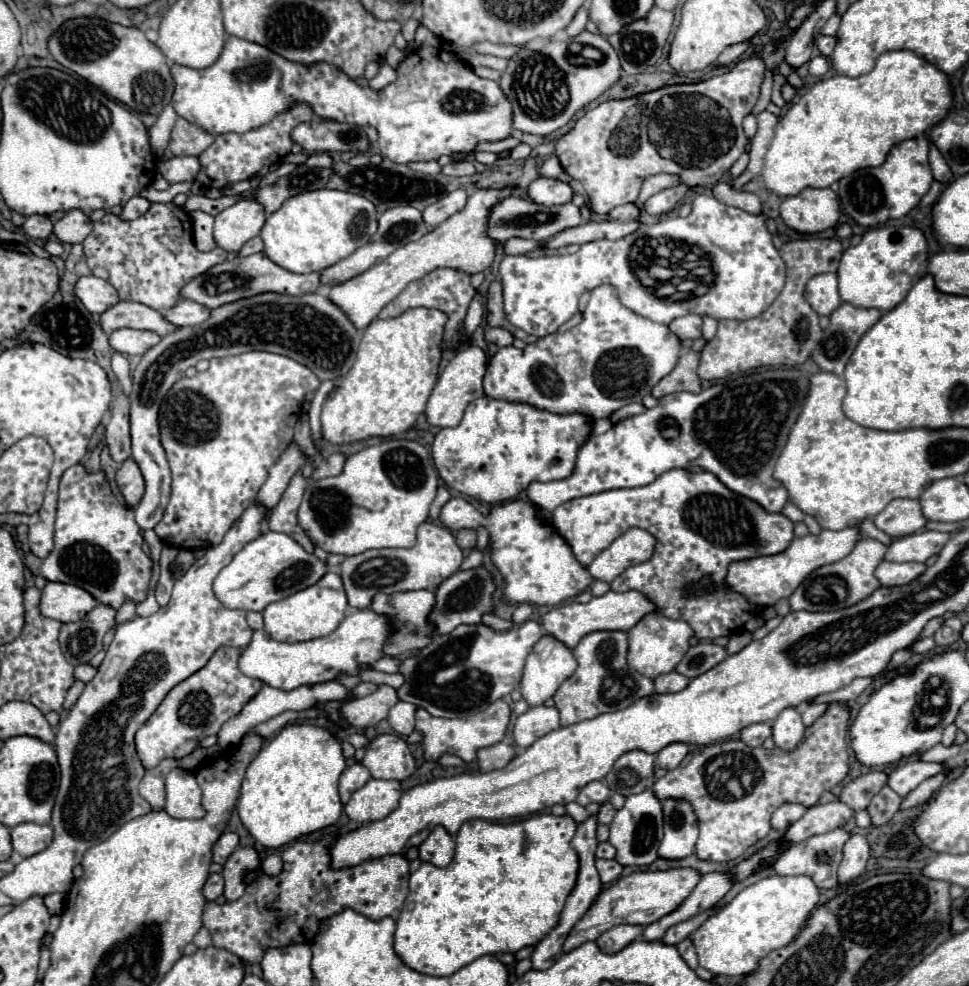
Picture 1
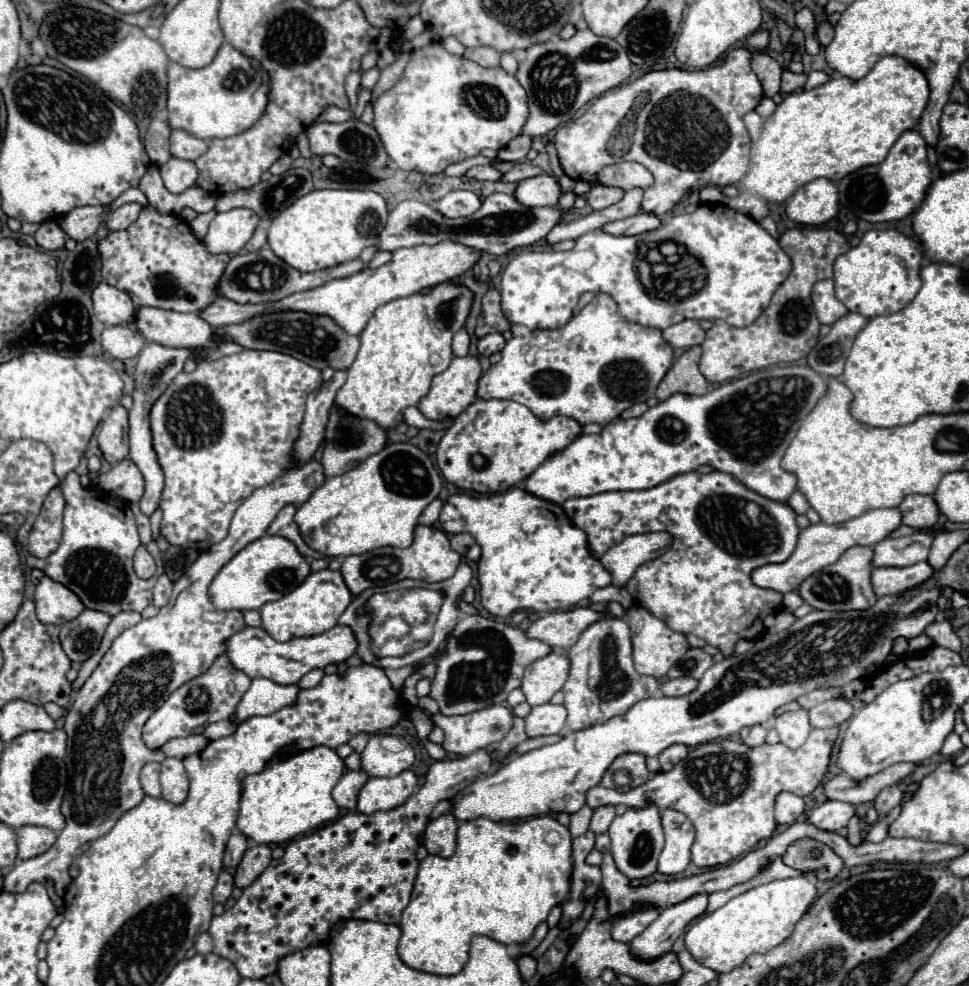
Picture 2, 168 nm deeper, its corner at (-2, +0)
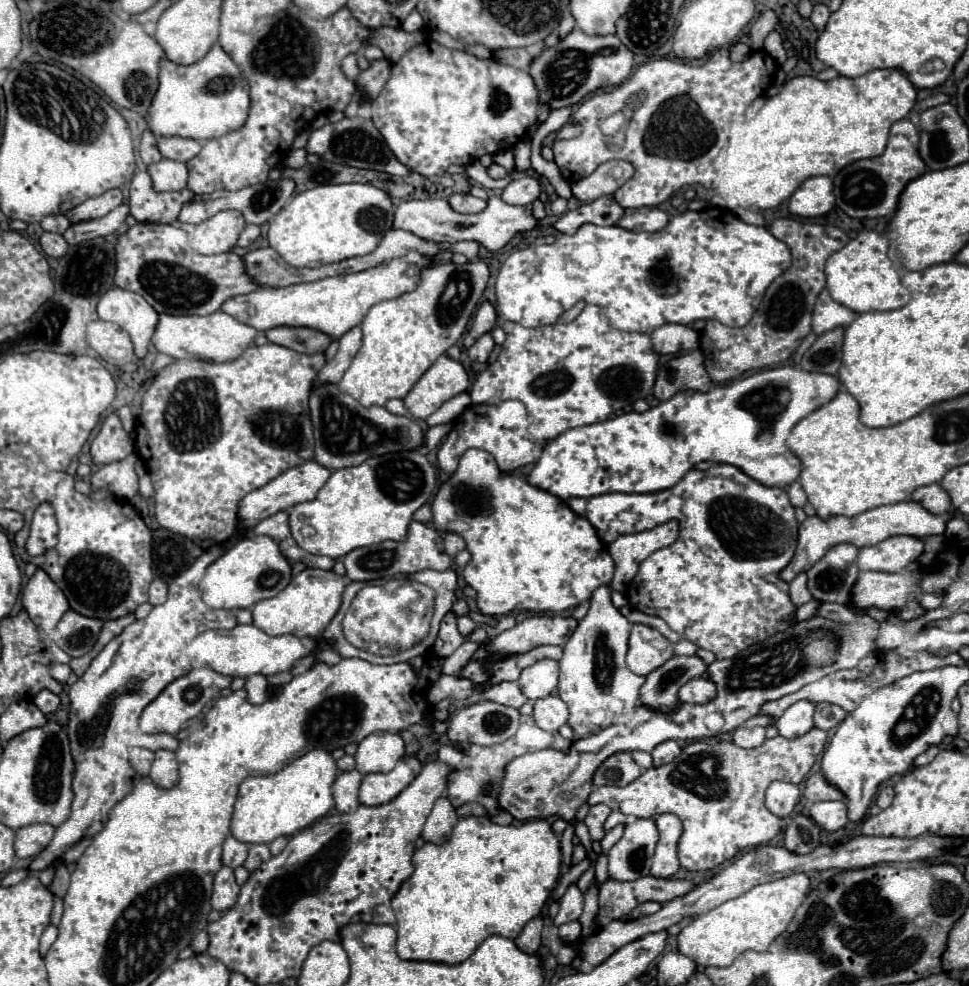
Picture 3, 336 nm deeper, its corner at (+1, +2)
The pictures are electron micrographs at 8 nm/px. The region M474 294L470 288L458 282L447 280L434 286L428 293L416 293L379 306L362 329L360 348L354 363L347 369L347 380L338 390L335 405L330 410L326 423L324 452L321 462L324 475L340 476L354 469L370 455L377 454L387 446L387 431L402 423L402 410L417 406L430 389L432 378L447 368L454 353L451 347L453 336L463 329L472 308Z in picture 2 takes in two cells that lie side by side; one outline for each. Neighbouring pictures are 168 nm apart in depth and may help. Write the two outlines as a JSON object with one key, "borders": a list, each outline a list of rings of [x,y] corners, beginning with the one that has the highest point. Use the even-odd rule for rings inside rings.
{"borders":[[[[447,280],[428,293],[379,306],[359,335],[360,348],[347,369],[346,383],[336,394],[335,405],[358,418],[374,420],[387,431],[402,423],[402,410],[417,406],[432,378],[454,358],[453,336],[465,326],[473,300],[470,288],[458,280]]],[[[337,405],[332,406],[323,436],[324,452],[322,452],[322,460],[319,461],[323,466],[324,475],[331,477],[345,474],[370,455],[383,450],[387,446],[388,434],[386,433],[387,430],[378,426],[374,420],[358,418],[358,416],[344,412]]]]}

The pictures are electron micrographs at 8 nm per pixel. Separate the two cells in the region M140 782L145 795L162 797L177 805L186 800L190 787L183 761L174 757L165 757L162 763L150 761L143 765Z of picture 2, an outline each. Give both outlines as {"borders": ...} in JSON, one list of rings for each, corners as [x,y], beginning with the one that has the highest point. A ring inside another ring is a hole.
{"borders":[[[[165,757],[161,763],[159,779],[162,787],[161,797],[164,800],[177,805],[186,800],[190,781],[182,760]]],[[[150,761],[148,764],[143,765],[142,771],[140,771],[140,782],[142,782],[145,795],[154,798],[161,797],[160,770],[161,763],[158,762]]]]}

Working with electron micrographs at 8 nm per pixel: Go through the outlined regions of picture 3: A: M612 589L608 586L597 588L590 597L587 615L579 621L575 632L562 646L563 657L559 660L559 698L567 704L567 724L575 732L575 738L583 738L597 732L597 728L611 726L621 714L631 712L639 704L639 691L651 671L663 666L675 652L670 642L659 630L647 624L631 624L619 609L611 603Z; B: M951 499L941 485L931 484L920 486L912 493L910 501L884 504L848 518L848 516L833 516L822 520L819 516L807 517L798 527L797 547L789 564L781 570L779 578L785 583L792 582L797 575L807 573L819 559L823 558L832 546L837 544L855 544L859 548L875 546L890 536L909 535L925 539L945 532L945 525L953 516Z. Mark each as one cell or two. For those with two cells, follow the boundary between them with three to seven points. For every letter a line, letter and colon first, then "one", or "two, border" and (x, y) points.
A: two, border (632, 624), (627, 638), (625, 663), (632, 671), (645, 677)
B: two, border (910, 501), (916, 501), (925, 509), (935, 514), (944, 513), (948, 510), (952, 512)

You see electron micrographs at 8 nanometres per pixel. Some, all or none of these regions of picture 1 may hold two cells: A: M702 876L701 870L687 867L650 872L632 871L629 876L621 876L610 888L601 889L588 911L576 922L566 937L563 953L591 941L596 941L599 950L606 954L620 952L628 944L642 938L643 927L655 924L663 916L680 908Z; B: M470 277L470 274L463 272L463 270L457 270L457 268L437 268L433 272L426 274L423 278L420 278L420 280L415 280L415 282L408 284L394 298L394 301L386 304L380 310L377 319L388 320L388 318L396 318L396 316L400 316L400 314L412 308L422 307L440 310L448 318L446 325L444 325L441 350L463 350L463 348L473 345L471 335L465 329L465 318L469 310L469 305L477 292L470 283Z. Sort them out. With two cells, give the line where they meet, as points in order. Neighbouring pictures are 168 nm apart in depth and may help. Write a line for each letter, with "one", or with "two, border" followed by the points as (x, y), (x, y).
A: two, border (642, 927), (632, 923), (621, 923), (604, 931), (596, 940)
B: one

